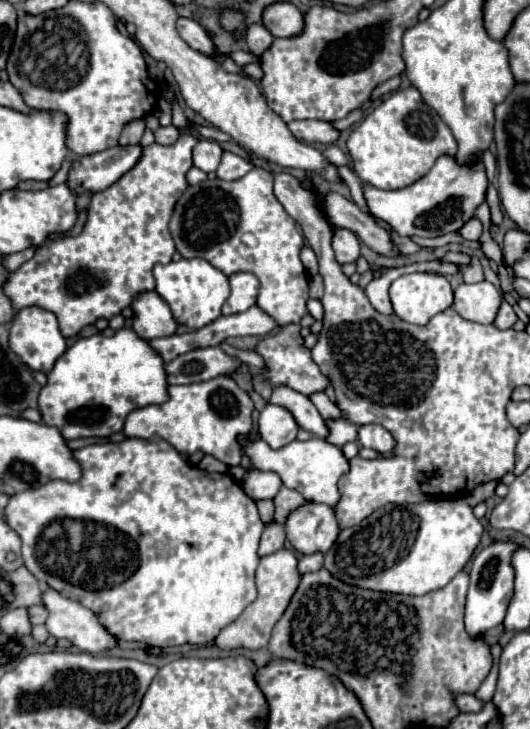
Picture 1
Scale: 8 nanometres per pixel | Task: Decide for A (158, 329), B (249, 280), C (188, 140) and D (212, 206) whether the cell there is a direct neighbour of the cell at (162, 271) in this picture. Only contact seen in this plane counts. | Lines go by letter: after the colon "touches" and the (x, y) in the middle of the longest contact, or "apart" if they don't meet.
A: touches (167, 305)
B: touches (227, 295)
C: touches (153, 274)
D: touches (208, 262)

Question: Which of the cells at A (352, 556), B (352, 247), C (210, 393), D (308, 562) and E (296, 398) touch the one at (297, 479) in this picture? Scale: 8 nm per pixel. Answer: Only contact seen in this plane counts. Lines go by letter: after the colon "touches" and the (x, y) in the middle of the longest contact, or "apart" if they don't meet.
A: apart
B: apart
C: touches (241, 443)
D: apart
E: touches (318, 436)

